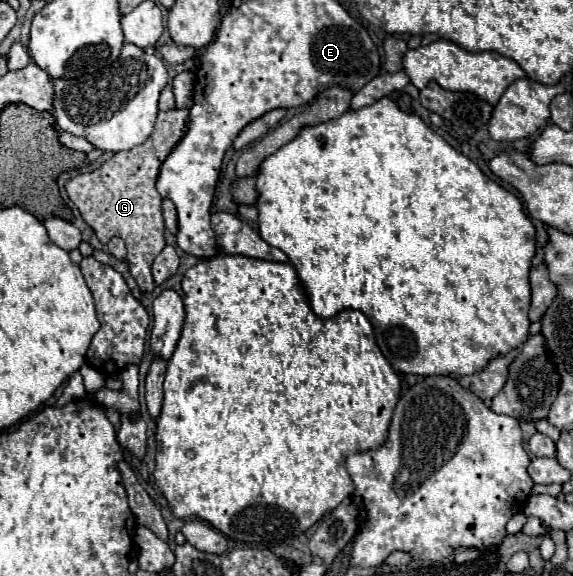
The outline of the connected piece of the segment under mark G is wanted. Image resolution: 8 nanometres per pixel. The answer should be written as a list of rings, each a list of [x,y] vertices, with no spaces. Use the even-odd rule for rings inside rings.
[[[169,109],[157,113],[157,123],[151,137],[129,151],[121,151],[111,155],[99,169],[91,173],[81,173],[67,179],[65,189],[69,199],[79,209],[83,221],[95,231],[97,239],[121,237],[127,245],[127,265],[131,275],[135,277],[141,291],[151,293],[155,289],[151,277],[151,263],[165,247],[165,227],[161,215],[161,195],[155,189],[155,179],[159,173],[159,165],[169,155],[169,151],[179,143],[185,133],[185,123],[189,117],[189,109]]]

